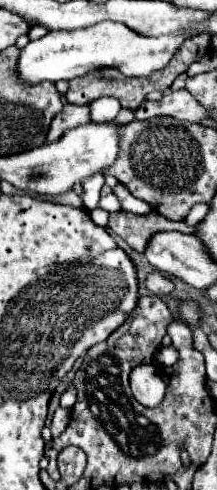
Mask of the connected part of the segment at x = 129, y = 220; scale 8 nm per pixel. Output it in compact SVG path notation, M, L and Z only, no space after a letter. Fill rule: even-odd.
M113 212L109 216L107 226L115 234L119 234L137 252L143 252L147 240L159 230L179 230L179 232L185 232L185 234L195 232L195 228L185 226L183 222L171 222L157 212L149 212L149 214L143 214L143 216L129 214L129 212Z

